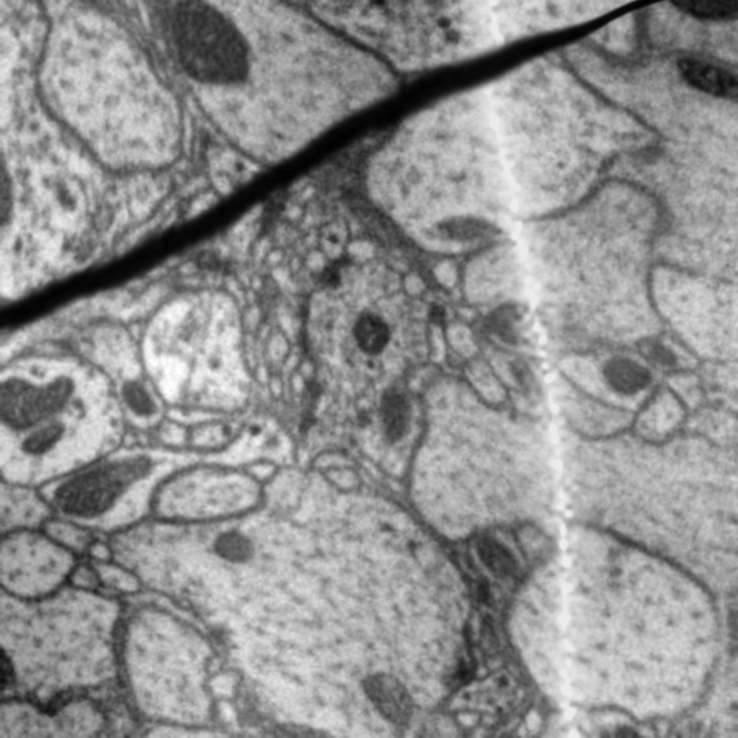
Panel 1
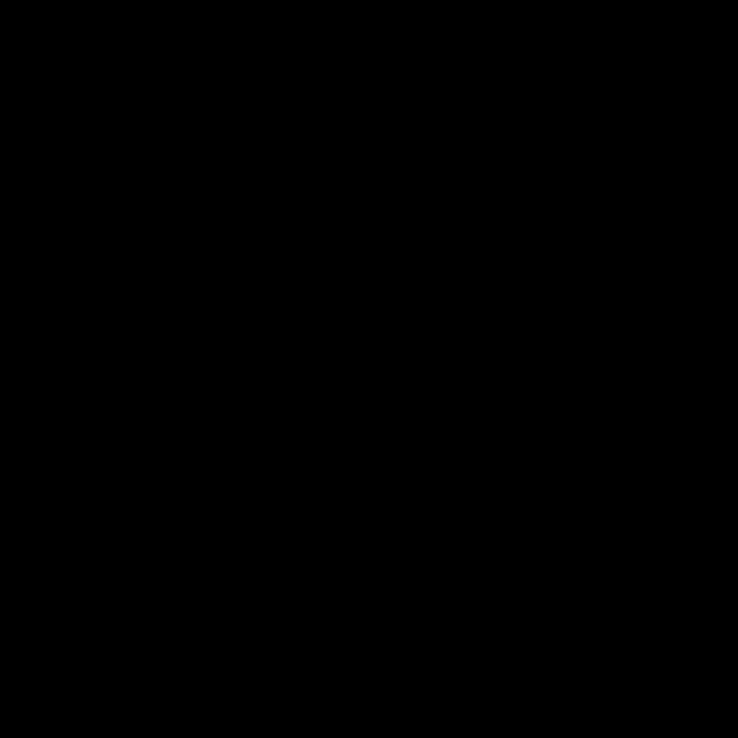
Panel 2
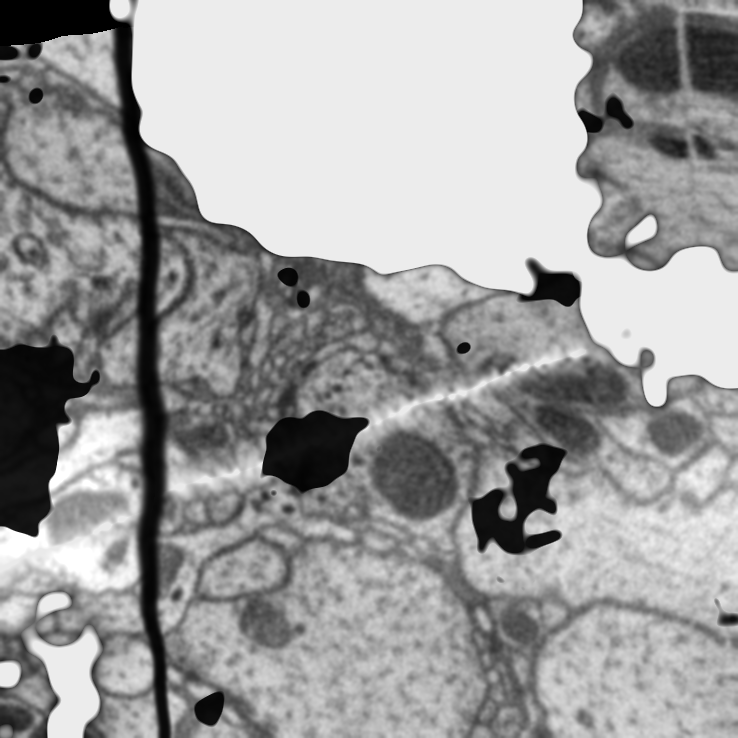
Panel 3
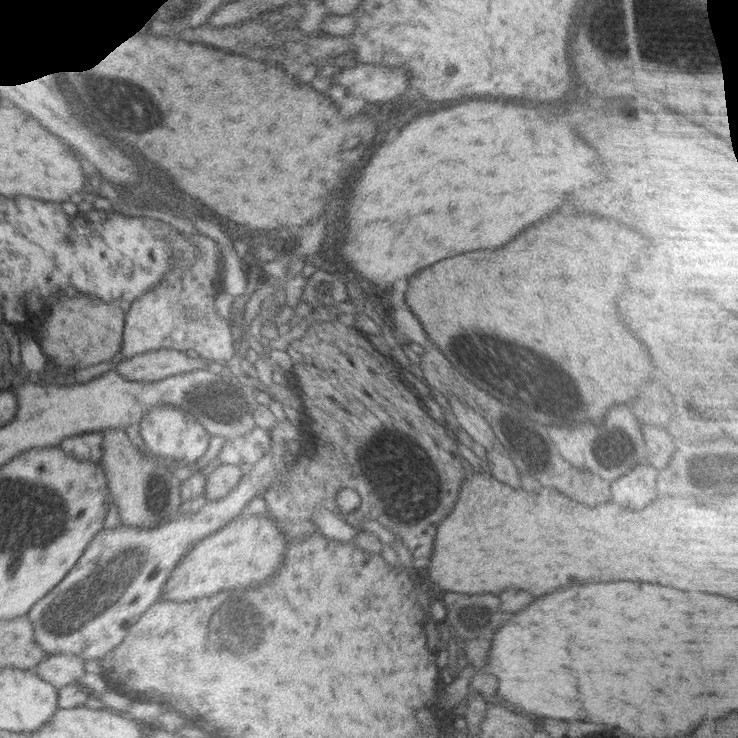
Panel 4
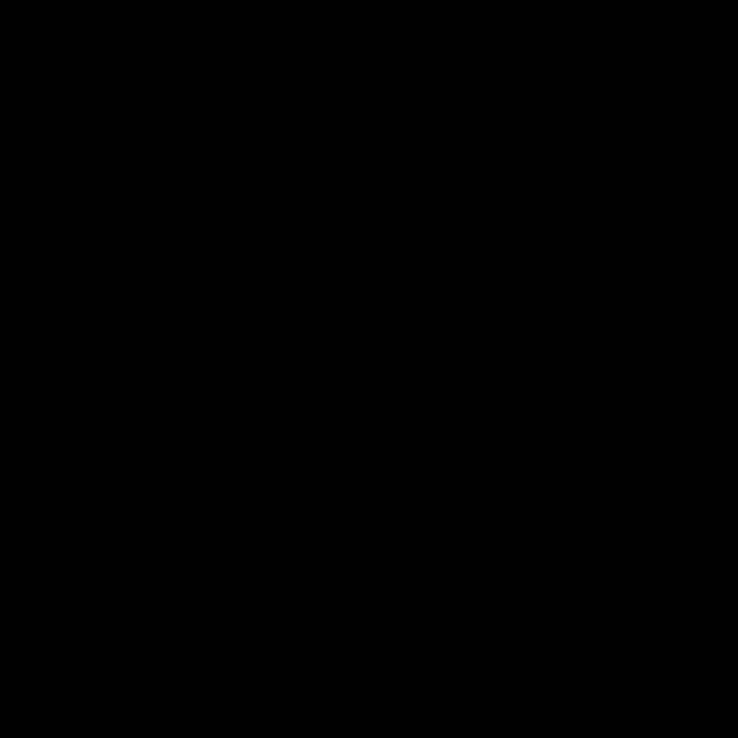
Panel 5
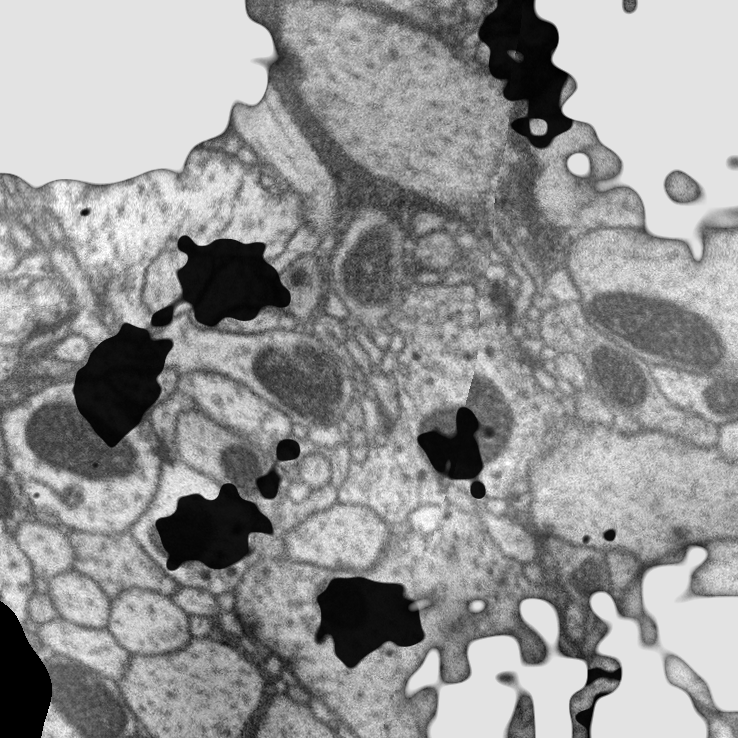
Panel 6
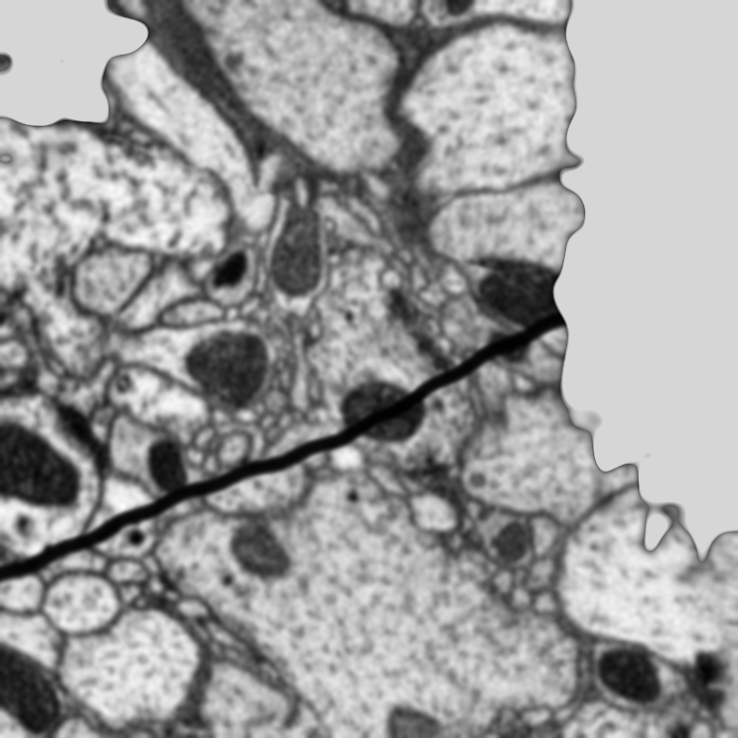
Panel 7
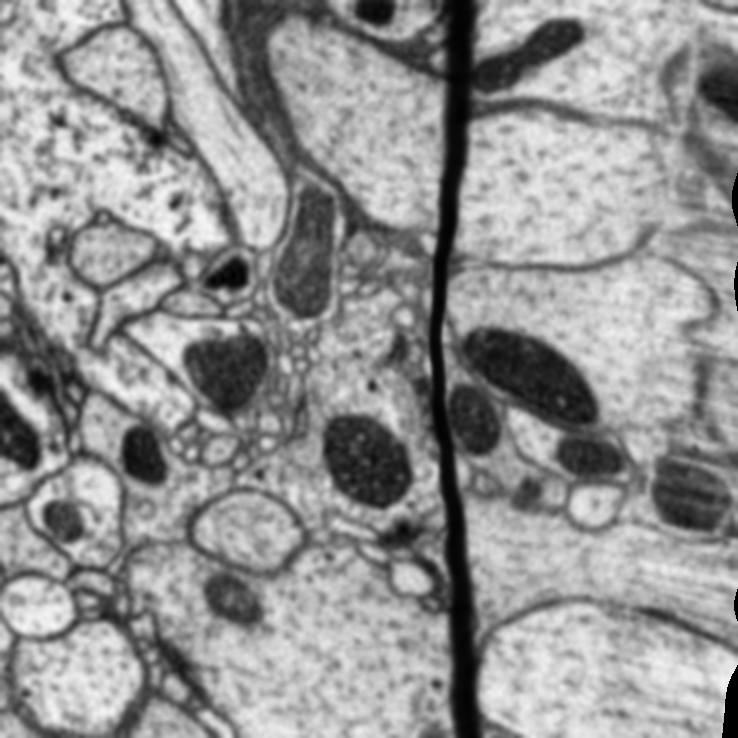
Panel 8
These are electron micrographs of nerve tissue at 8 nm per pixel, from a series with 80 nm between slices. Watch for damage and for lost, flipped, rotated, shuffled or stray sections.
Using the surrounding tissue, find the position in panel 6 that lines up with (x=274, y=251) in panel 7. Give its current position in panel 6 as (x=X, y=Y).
(x=344, y=265)

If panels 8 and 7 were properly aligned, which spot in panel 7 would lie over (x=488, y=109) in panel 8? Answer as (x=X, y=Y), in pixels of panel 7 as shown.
(x=464, y=32)

